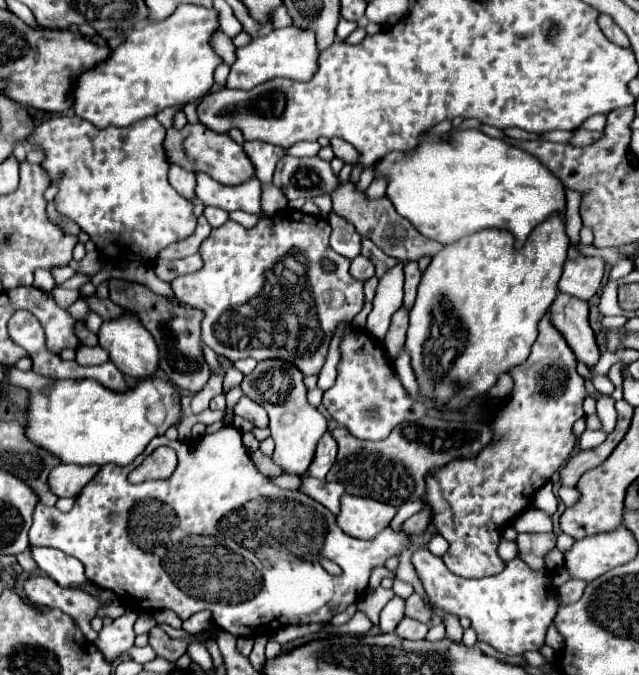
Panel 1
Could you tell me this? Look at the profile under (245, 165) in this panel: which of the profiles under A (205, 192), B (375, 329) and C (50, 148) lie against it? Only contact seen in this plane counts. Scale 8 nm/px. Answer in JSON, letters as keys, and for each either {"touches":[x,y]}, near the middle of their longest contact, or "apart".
{"A":{"touches":[219,181]},"B":"apart","C":{"touches":[163,147]}}

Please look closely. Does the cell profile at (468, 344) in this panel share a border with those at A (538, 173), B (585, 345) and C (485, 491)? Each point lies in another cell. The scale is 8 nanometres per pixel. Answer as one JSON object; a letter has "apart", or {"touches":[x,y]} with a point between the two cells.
{"A":{"touches":[507,231]},"B":{"touches":[551,302]},"C":{"touches":[532,345]}}

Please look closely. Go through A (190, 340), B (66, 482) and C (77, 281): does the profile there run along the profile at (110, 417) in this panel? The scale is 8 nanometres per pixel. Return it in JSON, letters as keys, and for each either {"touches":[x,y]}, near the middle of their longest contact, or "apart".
{"A":{"touches":[172,382]},"B":{"touches":[80,465]},"C":"apart"}

